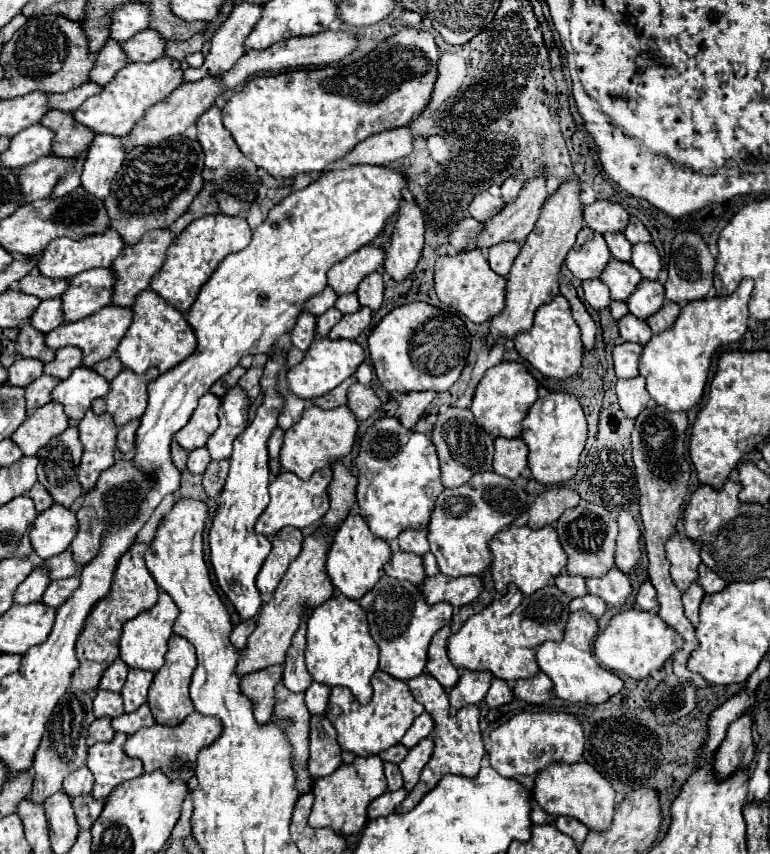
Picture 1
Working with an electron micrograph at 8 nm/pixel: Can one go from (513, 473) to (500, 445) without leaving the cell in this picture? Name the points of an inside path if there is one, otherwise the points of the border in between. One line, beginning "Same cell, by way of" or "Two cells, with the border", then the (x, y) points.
Same cell, by way of (514, 471)

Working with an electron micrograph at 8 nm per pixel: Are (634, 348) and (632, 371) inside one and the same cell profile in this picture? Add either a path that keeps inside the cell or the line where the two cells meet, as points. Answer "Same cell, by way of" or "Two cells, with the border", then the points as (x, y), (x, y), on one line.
Same cell, by way of (623, 350), (631, 363)

